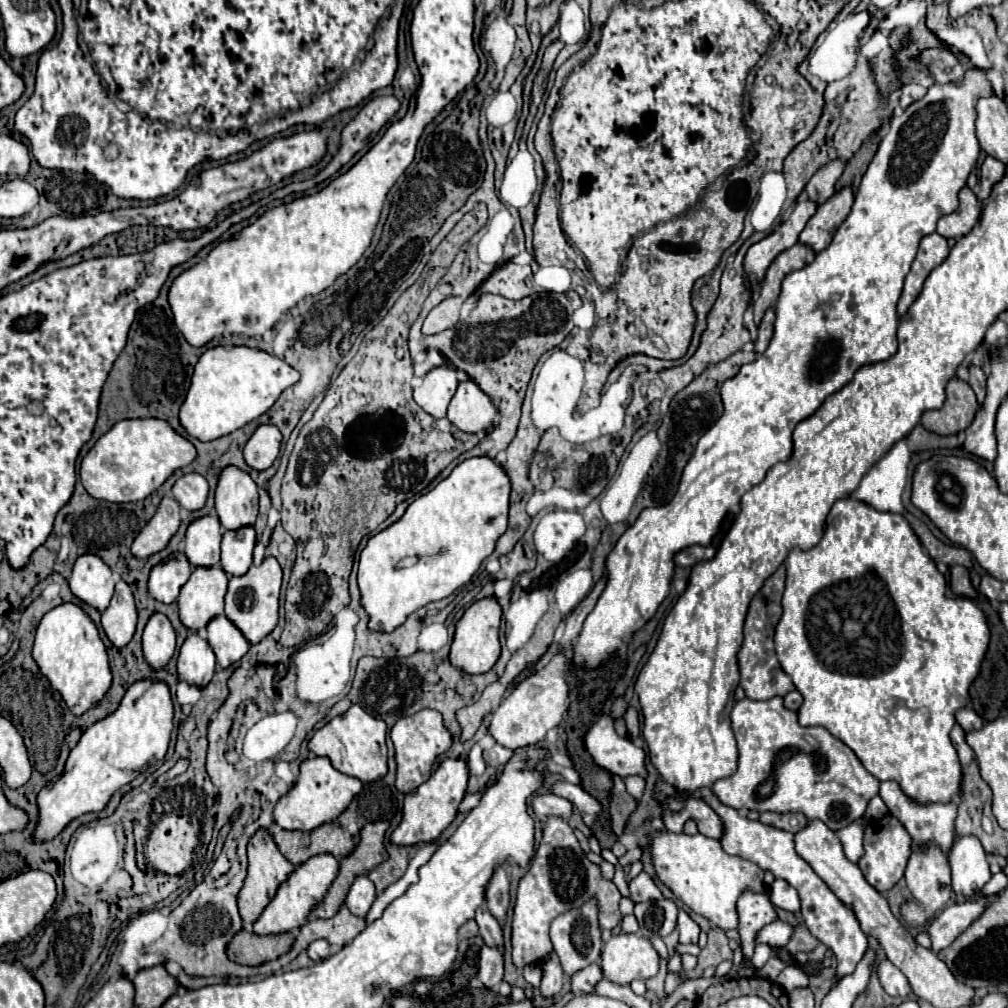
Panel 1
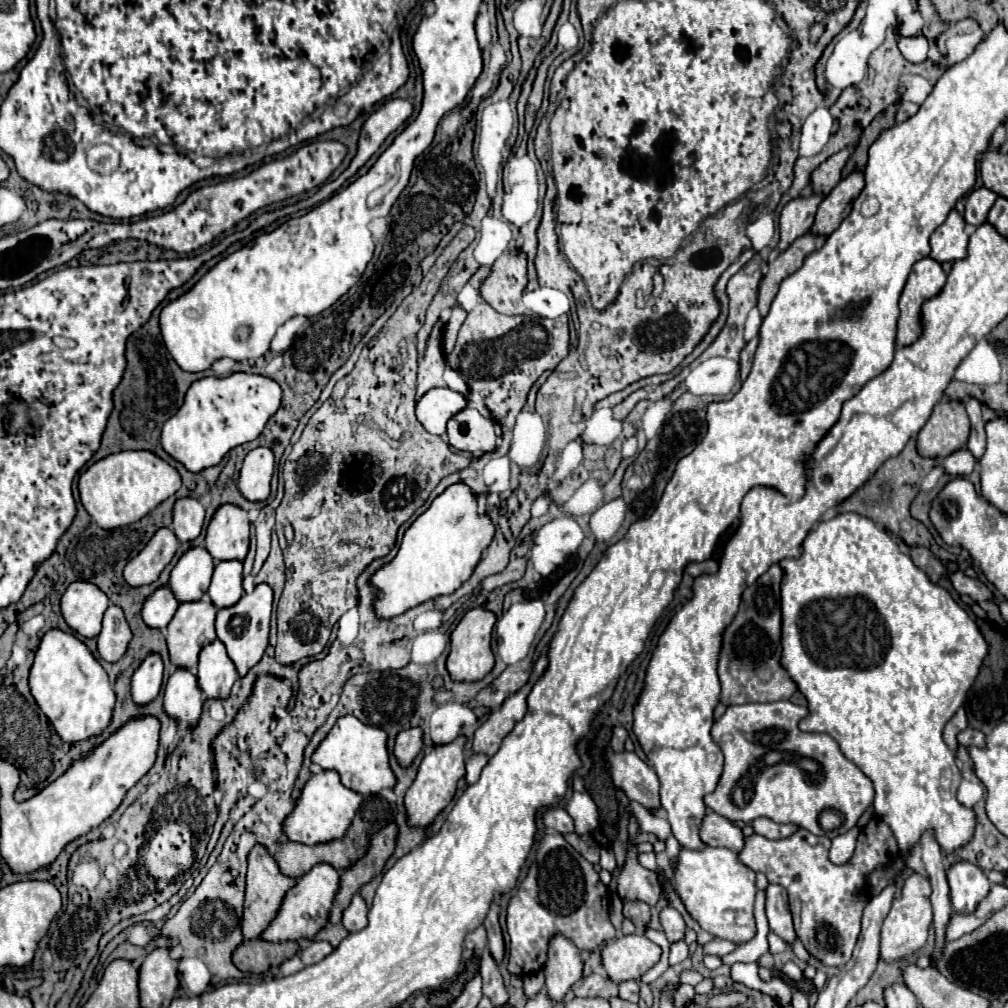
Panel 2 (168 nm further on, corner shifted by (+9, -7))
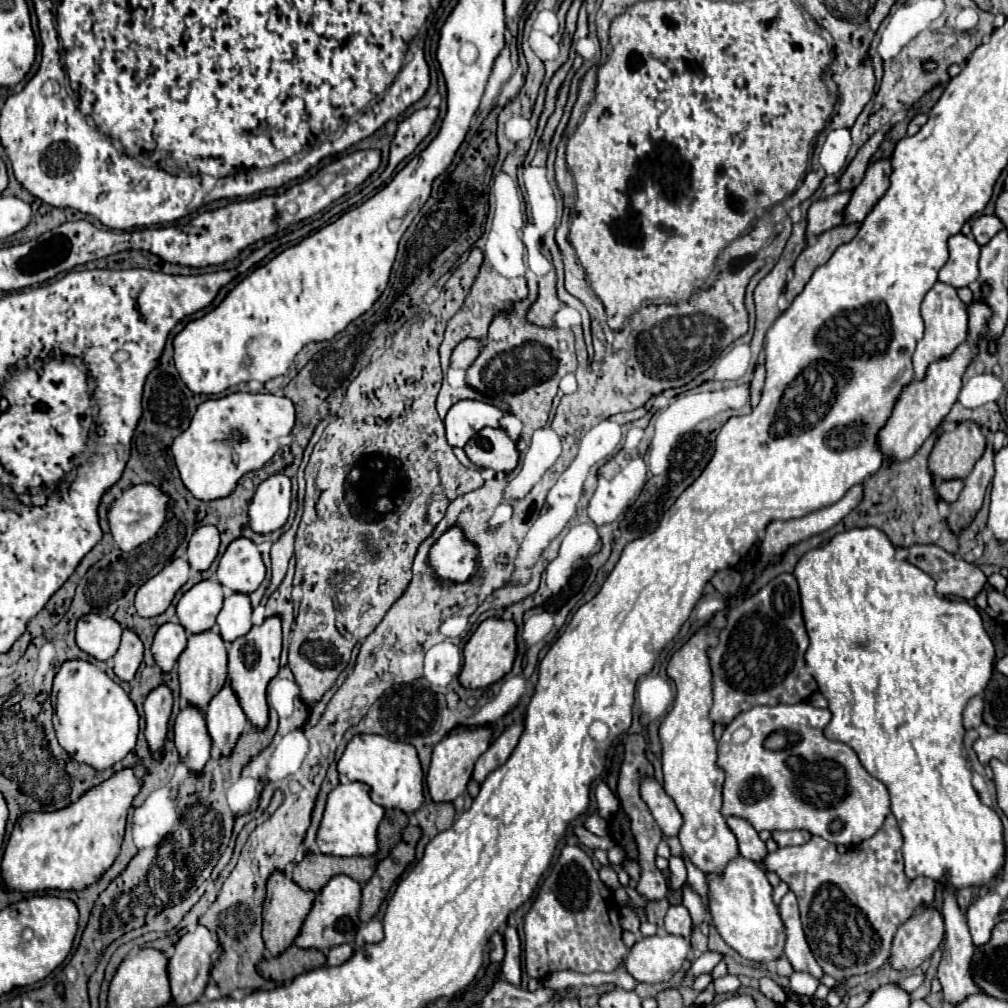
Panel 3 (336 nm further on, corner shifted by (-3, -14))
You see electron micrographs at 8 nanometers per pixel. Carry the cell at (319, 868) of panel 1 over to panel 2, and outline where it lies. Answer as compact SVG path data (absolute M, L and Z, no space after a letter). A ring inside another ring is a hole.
M316 864L288 892L288 896L284 898L284 904L282 904L278 916L276 916L276 920L272 920L272 924L264 930L262 938L272 940L272 942L314 938L328 924L328 916L330 916L334 896L338 892L338 884L340 884L340 874L330 864Z

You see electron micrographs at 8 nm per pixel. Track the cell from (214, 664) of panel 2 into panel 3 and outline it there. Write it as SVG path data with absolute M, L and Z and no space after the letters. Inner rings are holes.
M228 679L206 707L206 725L216 751L228 755L246 727L246 715L240 711L240 701Z

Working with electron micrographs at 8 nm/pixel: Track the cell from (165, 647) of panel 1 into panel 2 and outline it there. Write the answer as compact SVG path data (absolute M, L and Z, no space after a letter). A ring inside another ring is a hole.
M148 656L132 676L132 700L136 706L150 704L162 686L162 660L160 656Z

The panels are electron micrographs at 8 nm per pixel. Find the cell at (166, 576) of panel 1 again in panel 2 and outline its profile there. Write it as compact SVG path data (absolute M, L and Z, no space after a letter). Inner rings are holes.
M162 586L144 602L142 620L148 628L162 630L168 626L168 622L176 614L176 608L178 604L176 600L172 600L172 592L168 592L168 586Z

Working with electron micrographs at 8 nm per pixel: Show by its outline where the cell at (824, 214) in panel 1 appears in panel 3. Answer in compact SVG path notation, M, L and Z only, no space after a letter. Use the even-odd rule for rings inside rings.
M880 159L874 165L868 167L862 183L852 191L850 203L844 209L844 225L862 223L864 217L870 213L870 209L876 205L876 201L886 193L892 173L890 159Z

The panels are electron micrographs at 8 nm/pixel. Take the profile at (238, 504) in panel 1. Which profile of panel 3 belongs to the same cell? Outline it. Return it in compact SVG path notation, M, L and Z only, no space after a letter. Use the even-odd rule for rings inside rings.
M234 539L220 557L216 579L226 591L252 593L264 581L266 567L252 539Z

